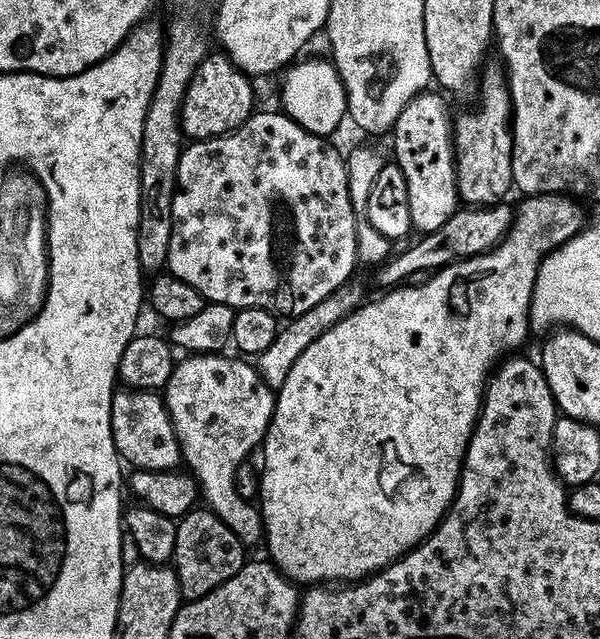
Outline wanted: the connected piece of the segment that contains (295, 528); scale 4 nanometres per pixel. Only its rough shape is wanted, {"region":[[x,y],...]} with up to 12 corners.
{"region":[[584,226],[363,302],[292,362],[260,445],[264,548],[361,582],[458,490],[482,393]]}

